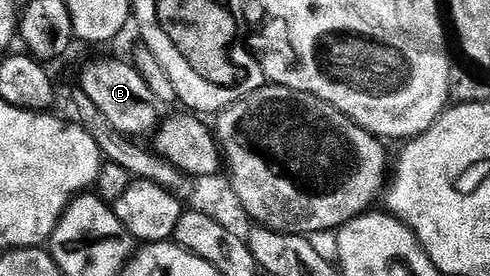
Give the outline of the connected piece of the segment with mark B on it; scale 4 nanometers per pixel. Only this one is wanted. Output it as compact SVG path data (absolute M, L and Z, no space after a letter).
M92 61L80 73L79 88L90 95L94 107L110 119L110 127L114 127L127 137L140 139L143 133L151 134L161 120L162 112L156 106L156 97L148 86L148 81L132 65L124 61Z

